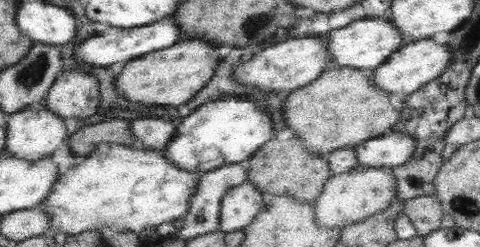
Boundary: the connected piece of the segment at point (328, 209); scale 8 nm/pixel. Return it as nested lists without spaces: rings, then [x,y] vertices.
[[[358,164],[349,171],[328,178],[320,196],[315,200],[315,221],[320,227],[341,229],[386,209],[395,198],[395,175],[390,172],[390,169],[363,167]]]

